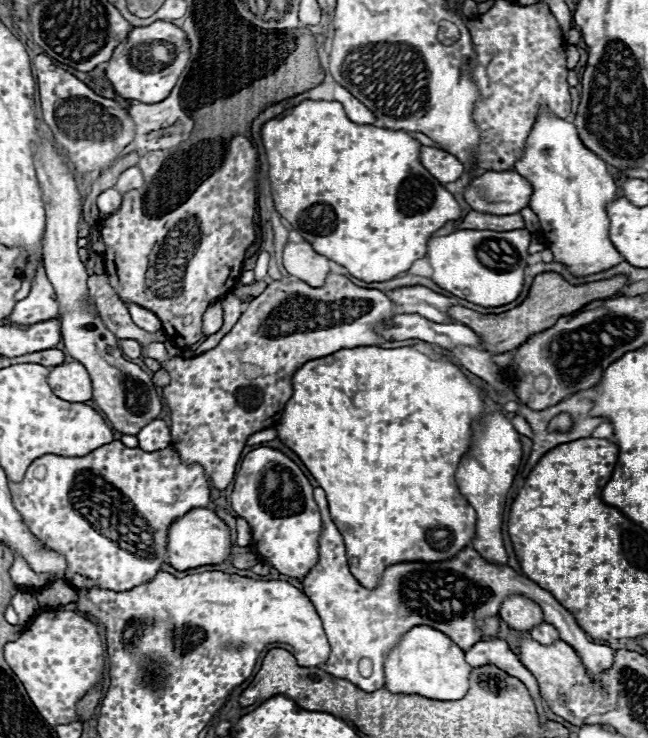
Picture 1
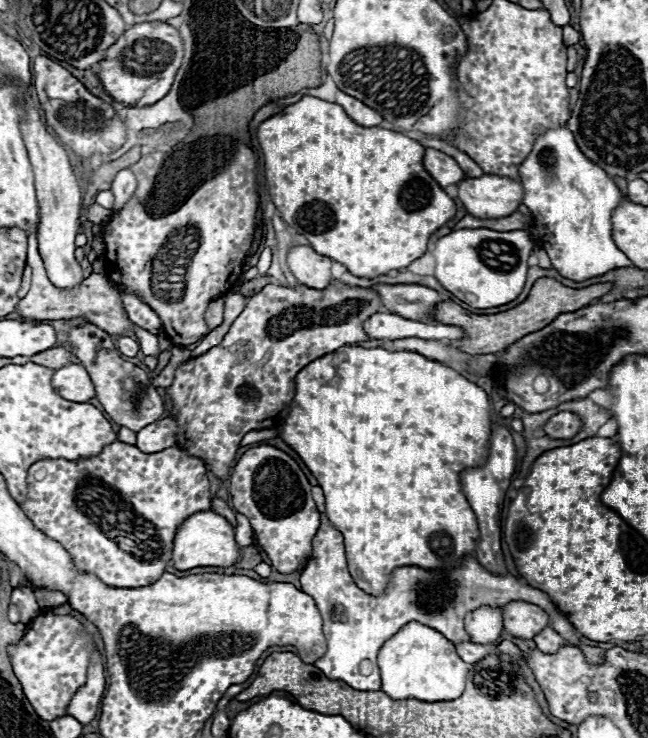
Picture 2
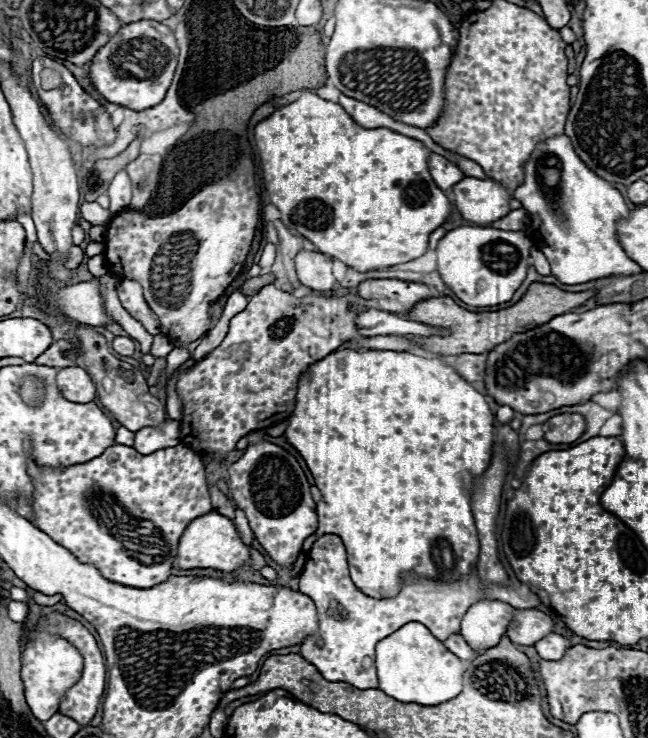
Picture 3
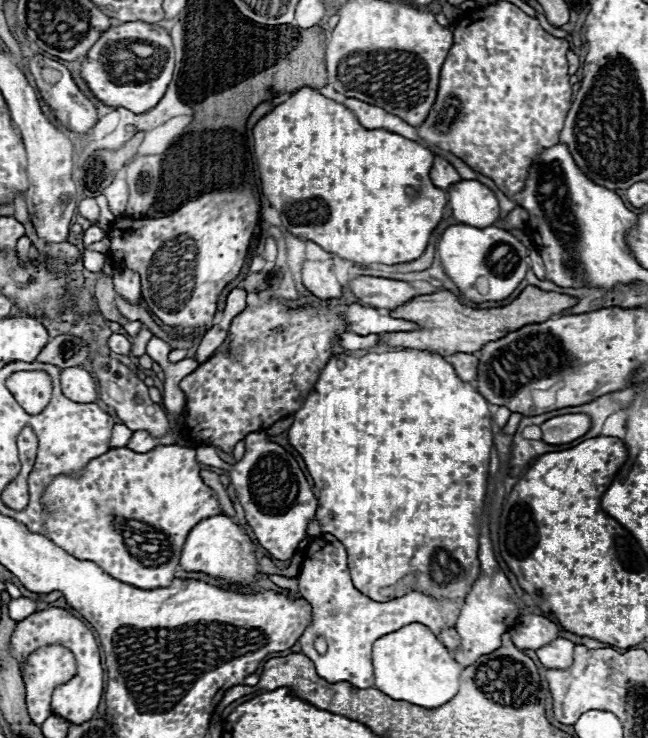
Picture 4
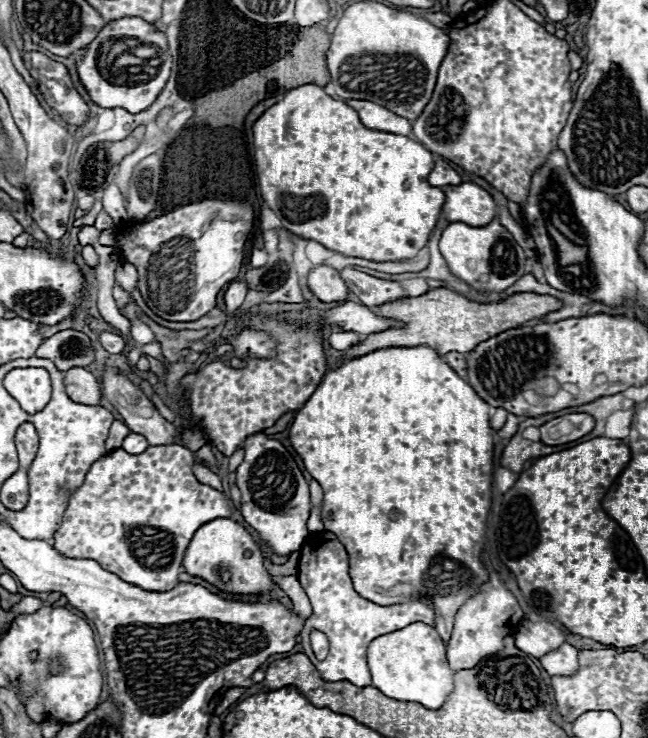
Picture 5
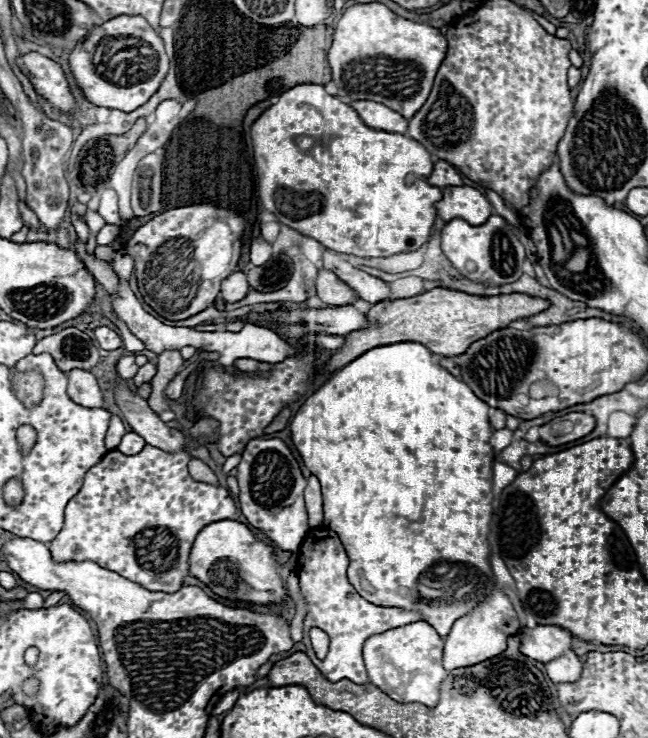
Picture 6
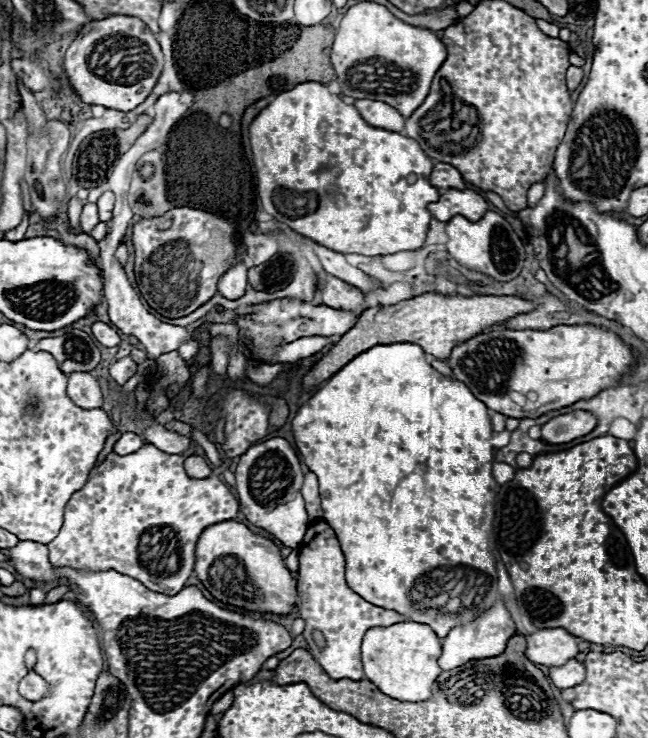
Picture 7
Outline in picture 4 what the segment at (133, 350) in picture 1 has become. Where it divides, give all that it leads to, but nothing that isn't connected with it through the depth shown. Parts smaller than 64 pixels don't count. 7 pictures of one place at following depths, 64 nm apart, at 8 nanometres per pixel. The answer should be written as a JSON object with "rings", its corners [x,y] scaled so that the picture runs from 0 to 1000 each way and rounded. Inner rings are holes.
{"rings":[[[173,453],[173,455],[167,458],[167,469],[170,469],[173,477],[198,482],[198,480],[201,480],[201,472],[204,472],[204,463],[201,463],[194,455],[188,455],[188,453]]]}

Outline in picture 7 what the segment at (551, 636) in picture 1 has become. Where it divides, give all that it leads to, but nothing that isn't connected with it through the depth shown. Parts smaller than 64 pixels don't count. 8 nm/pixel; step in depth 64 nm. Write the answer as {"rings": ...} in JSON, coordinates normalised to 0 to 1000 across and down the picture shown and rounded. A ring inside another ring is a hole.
{"rings":[[[886,892],[867,902],[849,902],[849,921],[867,935],[895,927],[901,921],[901,916],[904,916],[901,902]]]}

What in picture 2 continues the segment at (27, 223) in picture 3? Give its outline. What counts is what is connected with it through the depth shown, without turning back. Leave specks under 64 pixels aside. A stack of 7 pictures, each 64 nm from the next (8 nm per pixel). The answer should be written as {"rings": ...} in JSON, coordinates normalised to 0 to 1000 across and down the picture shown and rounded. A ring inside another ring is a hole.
{"rings":[[[46,320],[43,325],[42,358],[49,360],[49,388],[46,396],[28,409],[25,423],[31,434],[102,434],[114,428],[133,431],[139,439],[148,439],[151,444],[160,444],[173,455],[191,455],[194,450],[204,450],[204,436],[198,434],[198,425],[188,415],[188,404],[182,390],[167,379],[164,371],[139,371],[120,390],[114,393],[90,393],[80,388],[80,382],[71,377],[71,366],[65,360],[65,350],[56,339],[56,322]]]}

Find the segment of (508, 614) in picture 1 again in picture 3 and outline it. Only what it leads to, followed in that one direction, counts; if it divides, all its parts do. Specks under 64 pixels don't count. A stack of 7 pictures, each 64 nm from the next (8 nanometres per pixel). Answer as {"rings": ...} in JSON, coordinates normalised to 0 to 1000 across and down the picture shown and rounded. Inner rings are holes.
{"rings":[[[796,824],[790,843],[784,846],[784,864],[793,873],[827,873],[827,867],[840,864],[846,856],[855,854],[855,843],[846,832],[827,827],[827,824]]]}

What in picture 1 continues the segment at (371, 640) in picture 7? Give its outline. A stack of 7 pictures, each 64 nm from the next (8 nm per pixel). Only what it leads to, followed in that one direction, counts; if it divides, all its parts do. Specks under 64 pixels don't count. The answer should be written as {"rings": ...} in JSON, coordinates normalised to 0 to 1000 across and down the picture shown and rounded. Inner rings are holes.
{"rings":[[[639,848],[620,862],[614,875],[602,883],[596,894],[596,932],[608,940],[648,940],[664,949],[710,949],[719,943],[725,932],[725,924],[722,924],[725,911],[728,911],[728,902],[719,897],[713,878],[701,873],[688,859],[660,848]]]}

